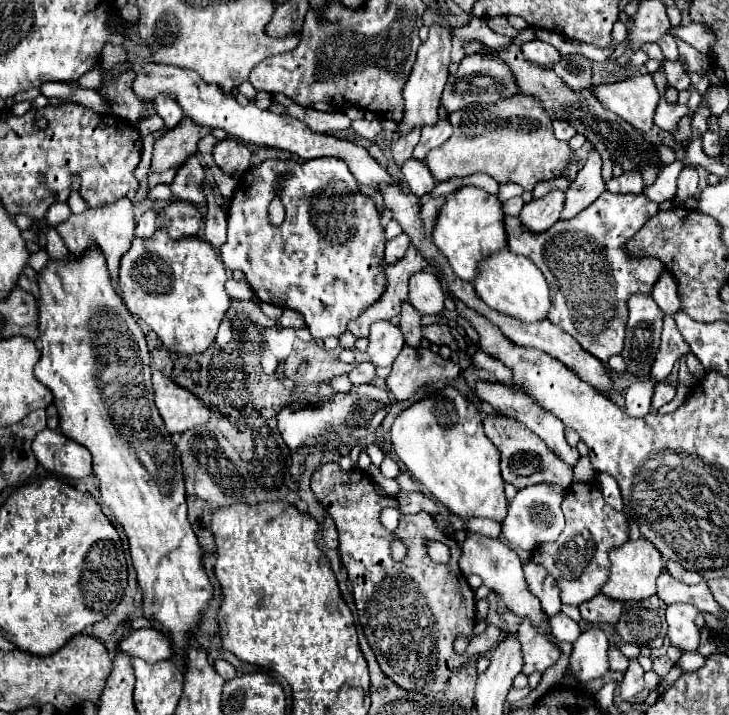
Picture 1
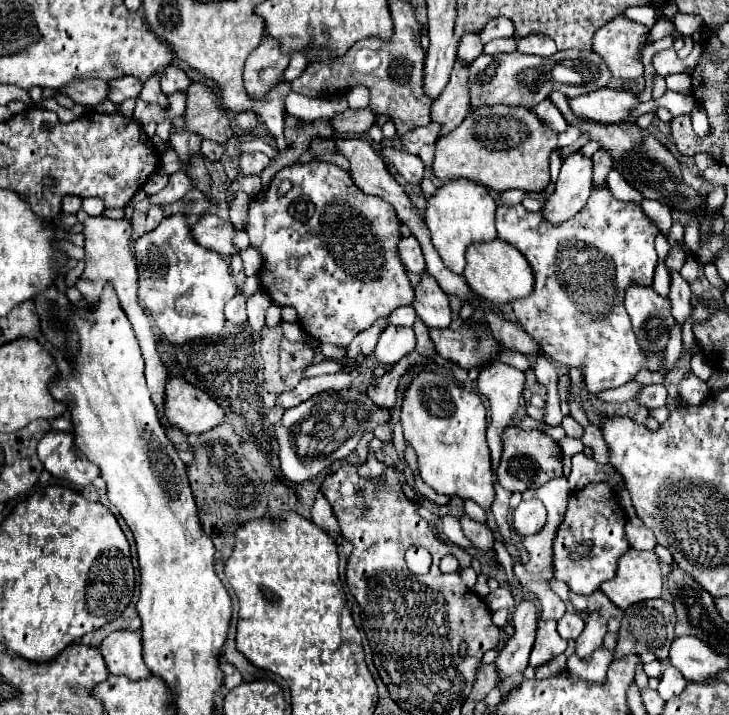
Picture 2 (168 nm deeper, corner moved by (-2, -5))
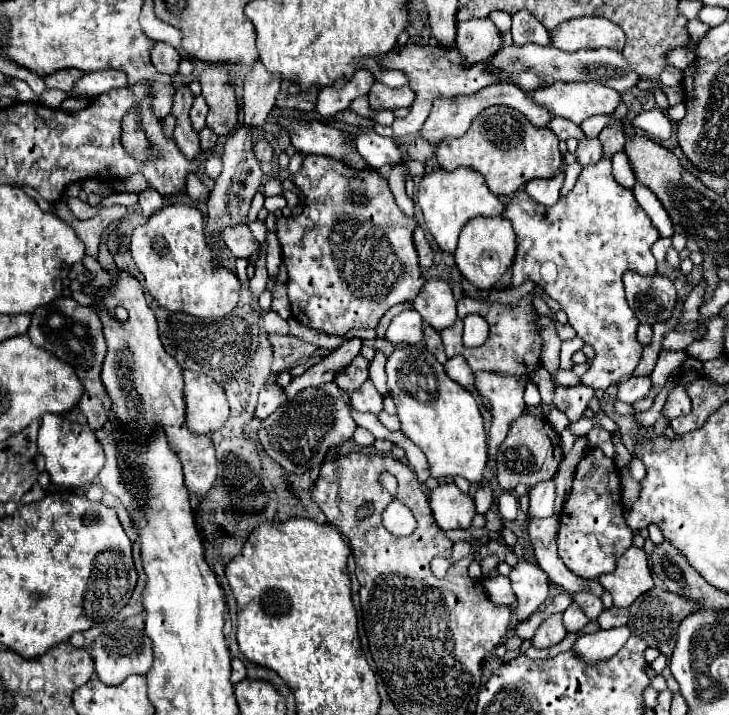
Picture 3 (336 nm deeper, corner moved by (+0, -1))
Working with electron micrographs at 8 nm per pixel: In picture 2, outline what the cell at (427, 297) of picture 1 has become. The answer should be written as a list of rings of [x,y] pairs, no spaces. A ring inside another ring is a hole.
[[[427,272],[415,286],[415,300],[411,306],[429,328],[447,328],[453,320],[449,296],[443,294],[441,286],[437,286],[435,278],[431,278]]]

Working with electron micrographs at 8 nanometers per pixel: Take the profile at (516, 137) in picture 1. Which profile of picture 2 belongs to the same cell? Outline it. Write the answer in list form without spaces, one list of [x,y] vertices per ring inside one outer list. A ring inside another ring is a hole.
[[[483,106],[469,112],[461,126],[437,140],[433,174],[441,182],[469,178],[499,194],[511,188],[541,192],[549,184],[549,154],[555,148],[557,134],[531,110],[521,106]]]

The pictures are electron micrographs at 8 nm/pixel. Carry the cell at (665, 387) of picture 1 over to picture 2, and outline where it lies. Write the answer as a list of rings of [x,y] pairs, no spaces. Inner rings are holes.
[[[653,384],[653,386],[643,386],[639,390],[639,394],[635,396],[637,404],[645,406],[645,408],[659,408],[665,406],[665,398],[667,398],[667,390],[663,384]]]

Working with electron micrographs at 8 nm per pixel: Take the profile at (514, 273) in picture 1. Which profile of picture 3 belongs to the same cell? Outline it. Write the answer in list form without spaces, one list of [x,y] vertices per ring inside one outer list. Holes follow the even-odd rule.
[[[473,218],[467,222],[465,230],[461,230],[459,246],[455,250],[455,264],[459,272],[477,288],[489,290],[493,288],[501,276],[513,266],[517,256],[517,236],[505,218]]]

